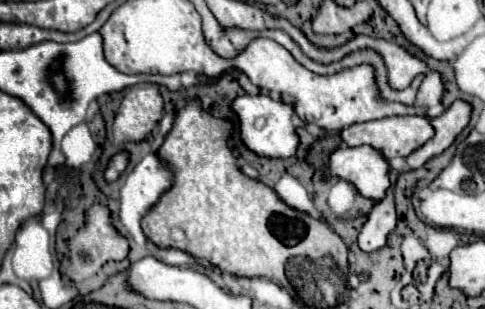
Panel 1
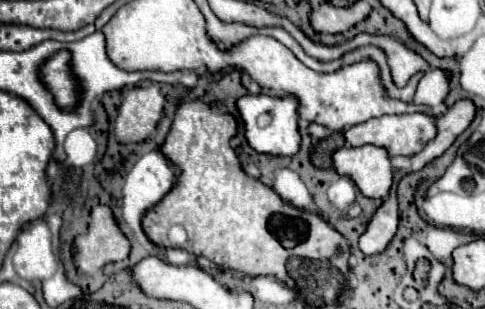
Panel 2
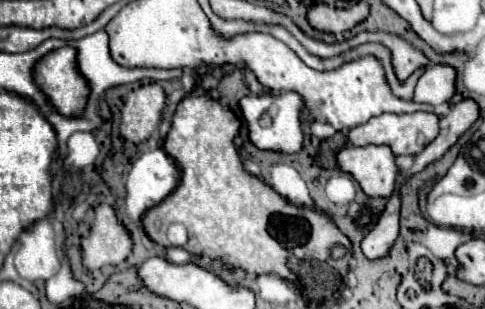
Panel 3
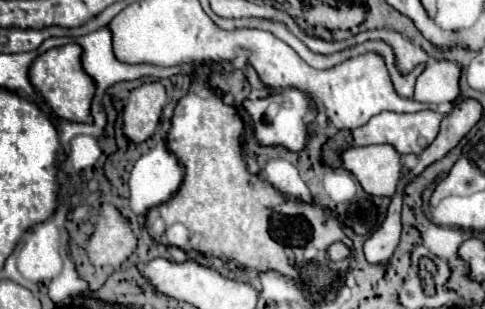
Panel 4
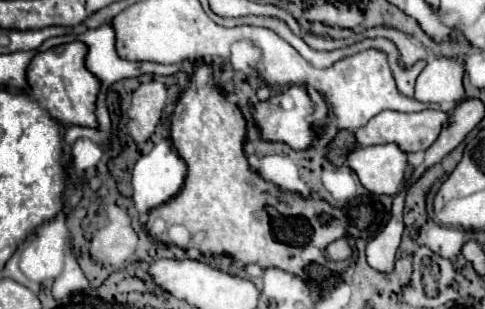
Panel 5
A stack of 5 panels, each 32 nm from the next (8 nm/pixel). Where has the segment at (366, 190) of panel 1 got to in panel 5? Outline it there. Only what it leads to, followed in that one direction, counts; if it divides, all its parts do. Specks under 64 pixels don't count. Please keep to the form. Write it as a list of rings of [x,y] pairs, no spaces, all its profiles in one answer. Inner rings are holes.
[[[396,144],[358,146],[346,154],[352,172],[358,174],[362,186],[370,194],[394,196],[404,180],[406,154]]]

